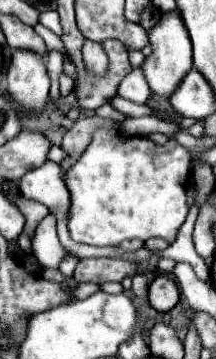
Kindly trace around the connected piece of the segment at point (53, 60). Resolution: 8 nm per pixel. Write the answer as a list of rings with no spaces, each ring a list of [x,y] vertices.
[[[56,50],[48,52],[46,60],[46,68],[50,77],[50,97],[54,97],[56,100],[60,98],[59,92],[59,77],[63,72],[65,58]]]

